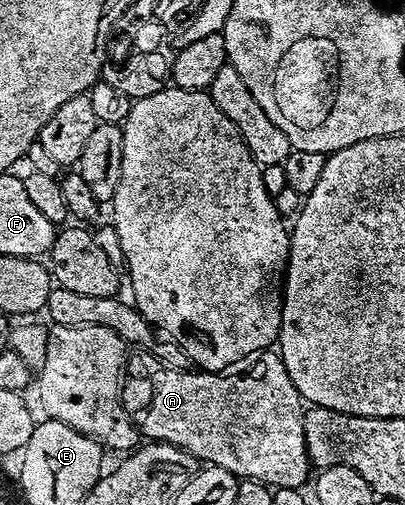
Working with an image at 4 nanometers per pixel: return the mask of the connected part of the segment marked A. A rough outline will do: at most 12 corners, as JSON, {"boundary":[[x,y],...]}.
{"boundary":[[277,352],[239,377],[126,358],[143,438],[274,489],[311,480]]}

